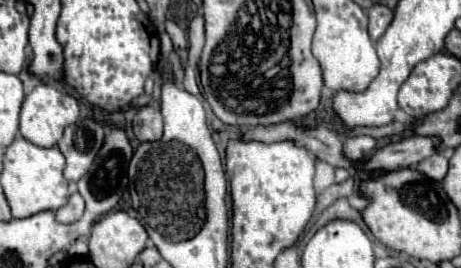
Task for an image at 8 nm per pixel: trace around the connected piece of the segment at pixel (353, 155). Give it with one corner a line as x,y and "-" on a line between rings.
358,136
358,138
348,138
344,140
344,156
352,162
360,162
364,160
372,150
376,148
376,140
370,136

